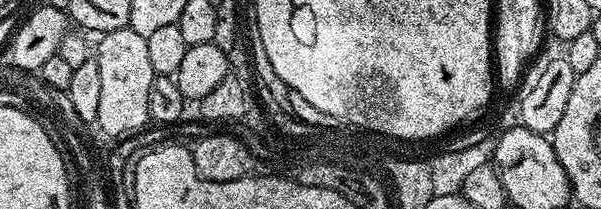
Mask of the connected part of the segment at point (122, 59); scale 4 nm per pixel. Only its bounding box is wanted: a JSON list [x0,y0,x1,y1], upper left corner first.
[96,26,156,138]

